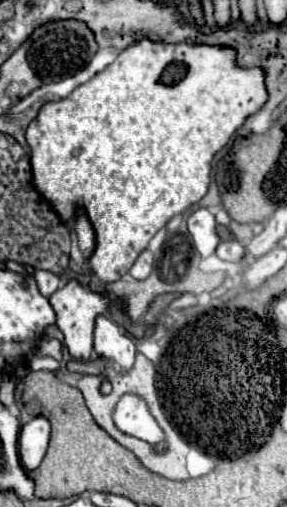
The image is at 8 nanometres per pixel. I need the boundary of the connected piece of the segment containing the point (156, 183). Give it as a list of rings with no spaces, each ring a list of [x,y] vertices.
[[[142,37],[66,99],[42,105],[26,131],[34,187],[52,203],[62,221],[72,219],[76,209],[86,209],[96,229],[96,251],[88,263],[104,283],[118,281],[174,215],[184,213],[206,195],[214,155],[266,101],[264,69],[242,69],[236,63],[236,49],[186,41],[162,43]]]

